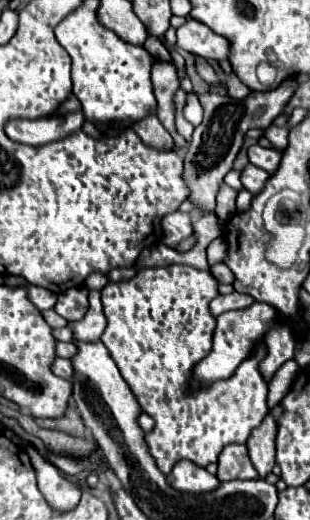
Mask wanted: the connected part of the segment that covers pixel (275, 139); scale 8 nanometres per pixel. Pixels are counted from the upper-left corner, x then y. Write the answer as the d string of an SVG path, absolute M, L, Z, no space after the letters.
M275 125L269 126L265 130L265 137L271 142L274 149L281 151L288 145L288 136L292 128L275 128Z

